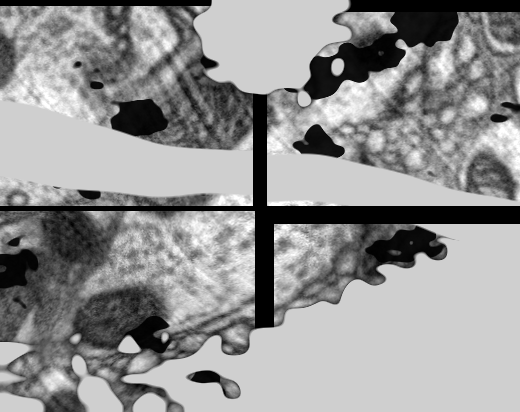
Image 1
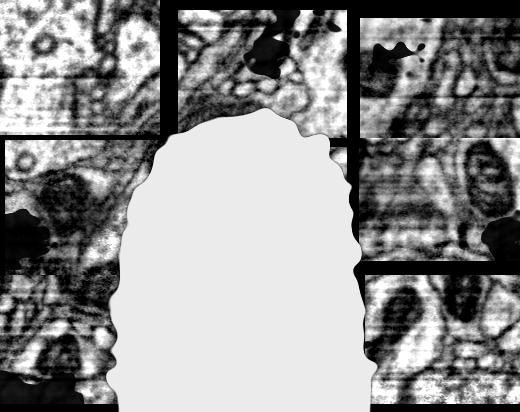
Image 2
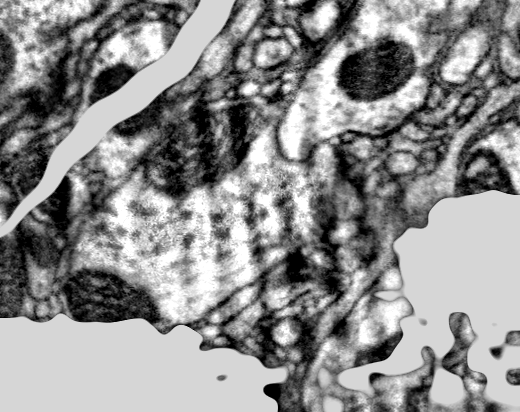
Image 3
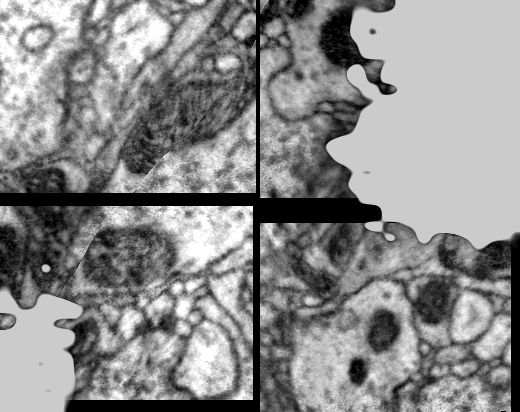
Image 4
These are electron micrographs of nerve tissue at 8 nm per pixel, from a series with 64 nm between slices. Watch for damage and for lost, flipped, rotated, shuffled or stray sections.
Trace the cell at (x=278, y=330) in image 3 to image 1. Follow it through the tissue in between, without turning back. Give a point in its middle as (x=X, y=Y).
(x=239, y=335)

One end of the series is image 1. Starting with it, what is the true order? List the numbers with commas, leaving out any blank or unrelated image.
1, 2, 4, 3

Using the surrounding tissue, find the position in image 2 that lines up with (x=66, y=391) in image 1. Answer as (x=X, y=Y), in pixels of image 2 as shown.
(x=70, y=340)

